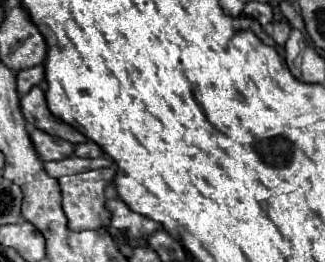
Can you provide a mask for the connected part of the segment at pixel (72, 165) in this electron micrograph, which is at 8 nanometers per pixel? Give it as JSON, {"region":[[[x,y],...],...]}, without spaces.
{"region":[[[69,157],[69,159],[61,159],[61,161],[49,161],[49,163],[45,163],[45,169],[51,177],[63,177],[63,175],[83,173],[89,169],[103,169],[109,165],[113,165],[113,161],[109,157],[99,157],[99,159]]]}

